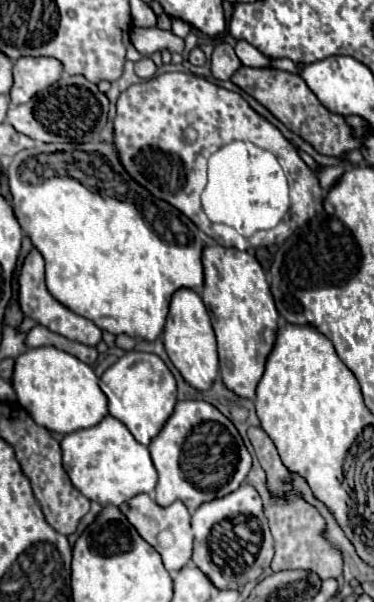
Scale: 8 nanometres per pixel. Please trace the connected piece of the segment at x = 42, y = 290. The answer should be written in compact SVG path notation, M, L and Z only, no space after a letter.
M36 247L30 249L30 253L26 255L22 267L20 267L20 275L18 275L18 289L20 289L20 309L24 313L24 317L34 319L36 323L44 325L46 329L50 329L52 333L58 333L70 341L78 341L84 345L96 345L102 339L102 331L88 319L76 315L74 311L70 311L68 307L64 307L60 301L56 301L50 291L46 289L44 283L44 257L40 255L40 251Z

